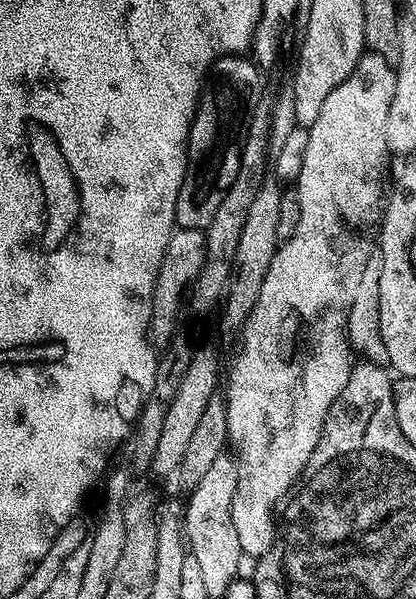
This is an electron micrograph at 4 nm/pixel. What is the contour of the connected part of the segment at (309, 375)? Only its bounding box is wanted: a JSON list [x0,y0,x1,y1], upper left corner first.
[223,51,397,558]

